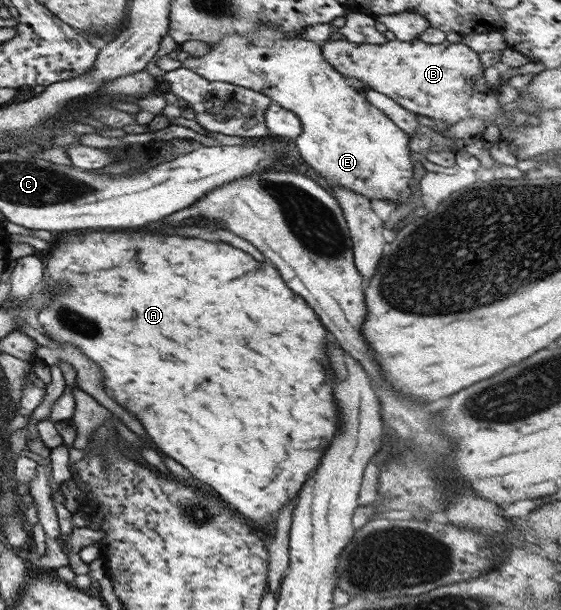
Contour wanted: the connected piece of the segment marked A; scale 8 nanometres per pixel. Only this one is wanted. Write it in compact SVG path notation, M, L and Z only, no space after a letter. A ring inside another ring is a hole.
M81 231L73 233L59 233L55 235L54 242L51 243L50 248L46 251L46 268L43 267L45 275L43 275L42 284L44 284L52 293L51 302L45 305L38 313L37 319L46 331L46 335L54 343L52 347L60 347L62 343L70 343L80 349L80 351L96 362L96 365L102 370L102 383L104 383L104 389L110 389L110 395L112 399L122 405L126 411L134 413L136 419L140 421L140 425L144 427L148 437L154 442L154 445L160 449L164 455L172 458L176 463L182 465L187 471L196 479L203 487L207 490L212 491L216 497L218 497L224 504L226 504L230 509L233 509L238 514L245 517L245 519L250 519L252 523L260 523L261 527L266 527L267 521L269 519L276 519L277 513L280 511L280 506L284 506L286 502L292 500L292 498L297 498L296 493L298 489L302 487L302 483L308 479L308 475L314 471L316 463L320 461L320 455L324 453L324 447L328 447L328 443L332 441L334 433L338 431L338 415L336 415L336 405L332 403L332 369L328 367L328 359L326 359L326 331L324 327L320 325L320 320L317 315L314 315L311 307L306 305L304 299L295 292L292 293L285 283L282 283L283 279L280 274L276 271L276 268L268 263L256 261L240 249L234 249L230 247L228 243L208 243L208 241L202 241L202 239L184 239L184 237L176 237L176 235L148 235L148 233L90 233L90 231Z

